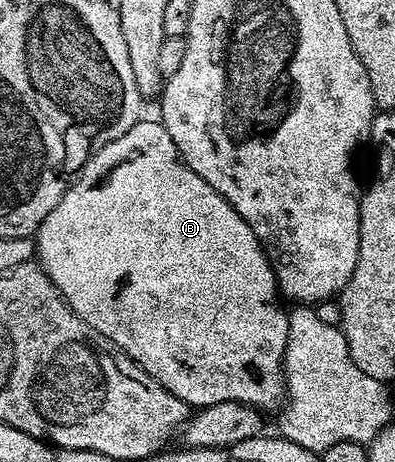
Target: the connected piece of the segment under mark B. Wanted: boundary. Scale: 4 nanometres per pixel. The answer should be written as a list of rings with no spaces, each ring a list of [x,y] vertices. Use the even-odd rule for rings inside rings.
[[[137,121],[133,128],[129,128],[129,132],[125,132],[125,136],[117,136],[117,140],[96,150],[78,177],[68,185],[57,208],[53,208],[49,216],[45,216],[33,237],[39,269],[49,276],[49,280],[53,280],[60,296],[67,301],[69,308],[73,308],[73,312],[77,312],[77,316],[81,316],[84,326],[94,330],[116,351],[133,359],[146,374],[157,380],[157,384],[173,392],[177,400],[192,408],[240,402],[253,406],[260,412],[275,410],[278,406],[280,409],[284,405],[283,357],[289,340],[288,311],[279,307],[279,285],[267,254],[261,248],[257,236],[253,236],[253,228],[249,228],[249,224],[241,220],[241,216],[237,216],[235,209],[220,194],[213,192],[213,188],[209,188],[209,184],[205,184],[205,180],[197,176],[197,172],[193,172],[193,168],[183,163],[183,158],[177,152],[162,121]]]

